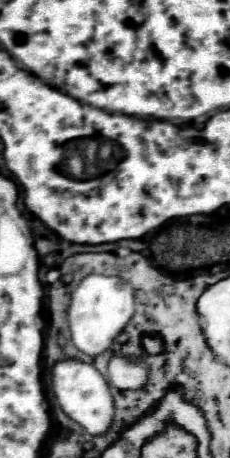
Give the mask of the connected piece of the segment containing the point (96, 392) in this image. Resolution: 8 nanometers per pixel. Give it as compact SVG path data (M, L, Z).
M72 357L60 359L52 367L52 393L60 405L60 409L78 425L82 425L92 435L102 435L112 425L114 401L108 391L104 377L96 371L92 363L84 363Z

